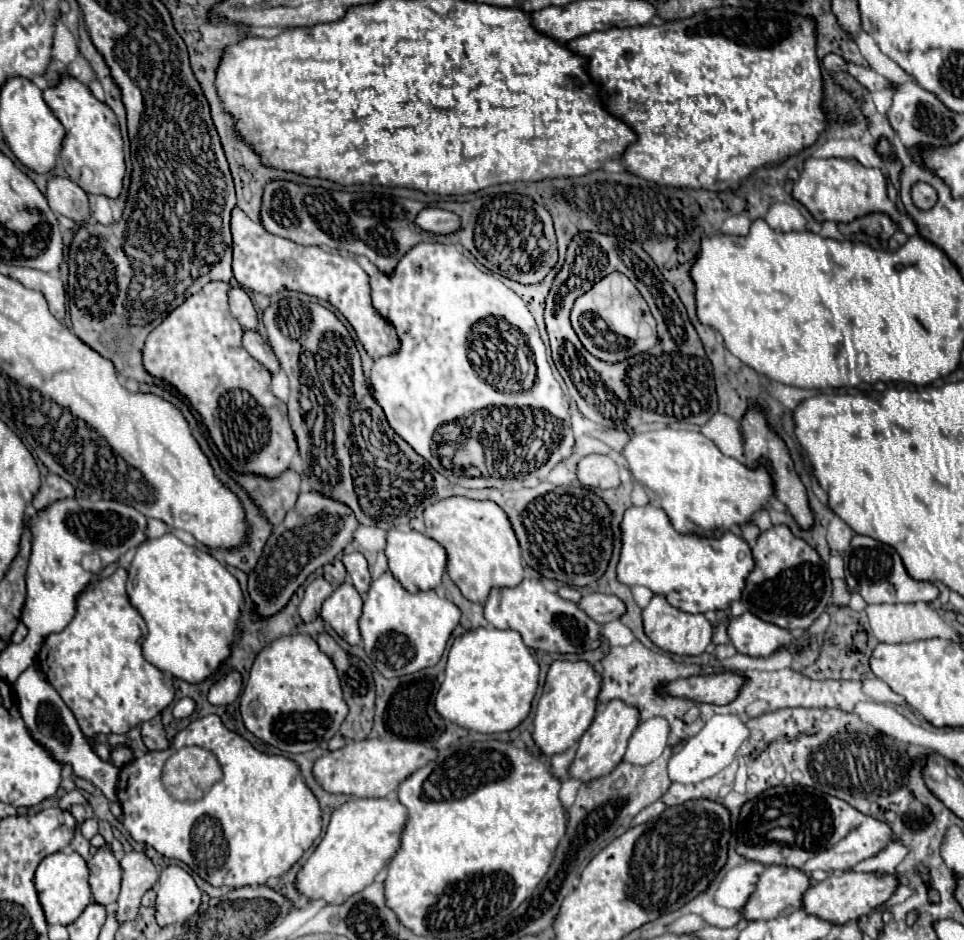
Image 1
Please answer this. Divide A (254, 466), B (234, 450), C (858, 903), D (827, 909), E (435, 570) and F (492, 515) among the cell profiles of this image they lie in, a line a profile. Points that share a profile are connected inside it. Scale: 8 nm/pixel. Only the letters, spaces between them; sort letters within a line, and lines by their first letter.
A B
C D
E
F

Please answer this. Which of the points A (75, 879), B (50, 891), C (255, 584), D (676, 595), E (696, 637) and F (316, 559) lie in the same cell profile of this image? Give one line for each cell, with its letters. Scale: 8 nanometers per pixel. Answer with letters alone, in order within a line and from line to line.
A B
C F
D
E

